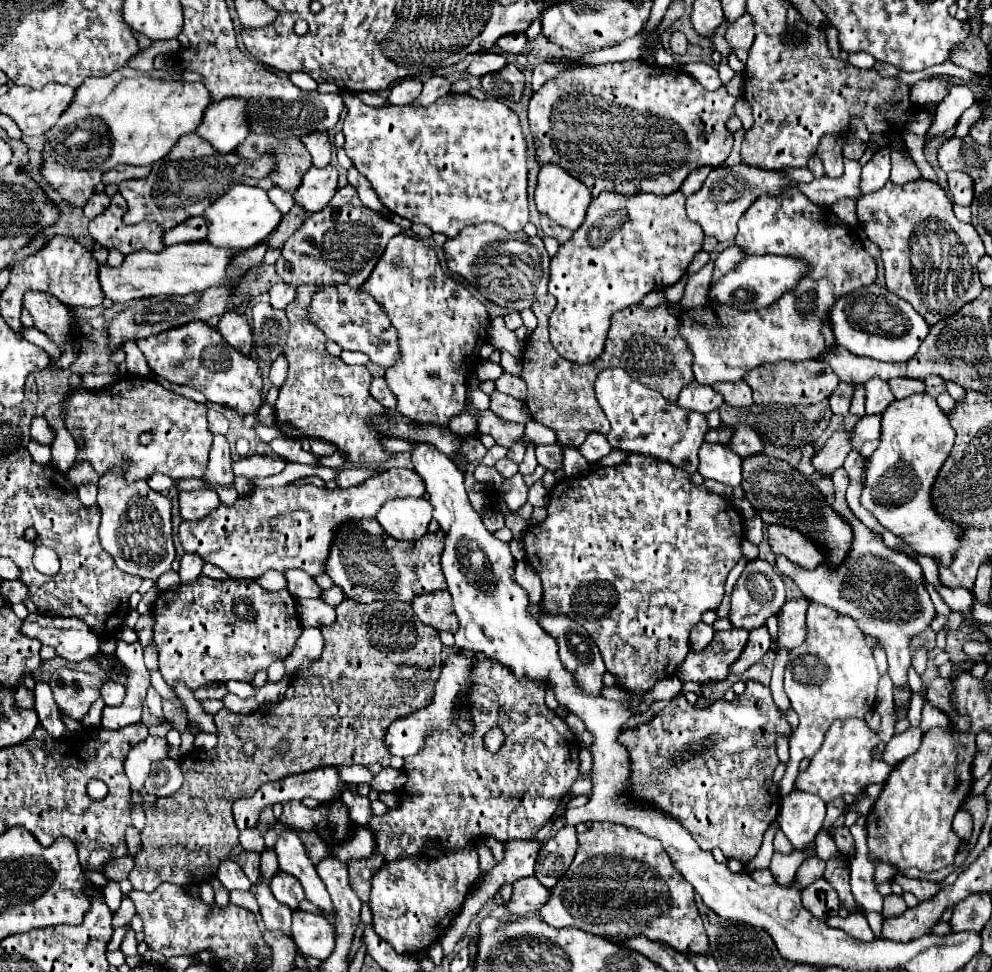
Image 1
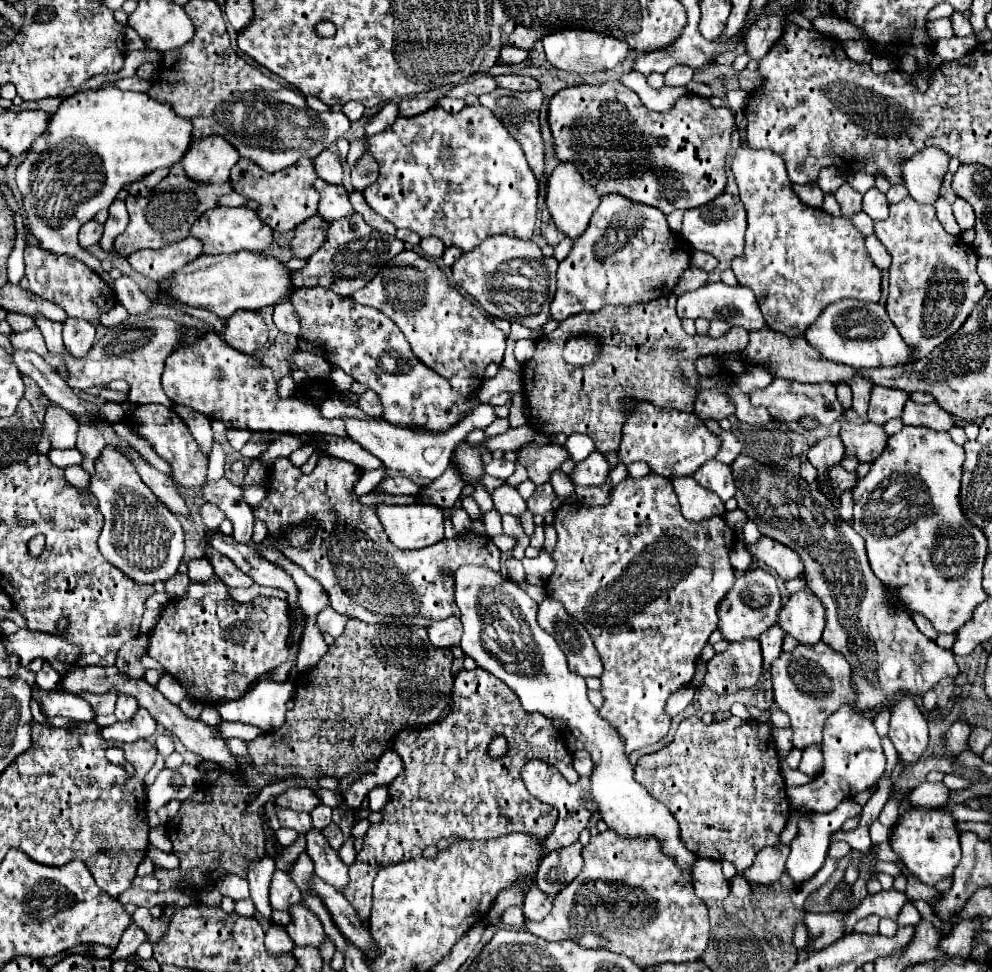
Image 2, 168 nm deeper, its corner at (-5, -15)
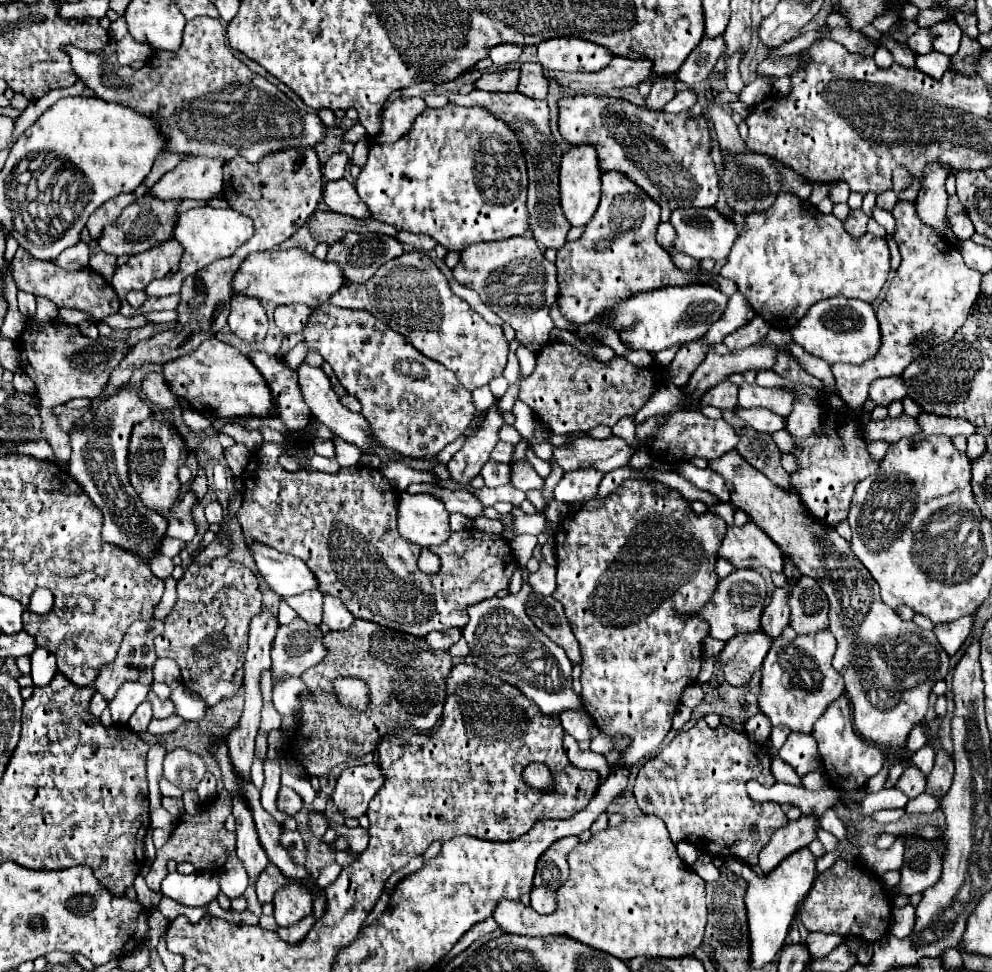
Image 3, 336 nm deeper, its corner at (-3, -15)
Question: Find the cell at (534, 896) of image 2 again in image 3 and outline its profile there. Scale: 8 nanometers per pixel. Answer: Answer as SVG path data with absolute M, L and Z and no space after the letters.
M547 888L531 890L531 908L539 914L551 914L557 908L557 894Z

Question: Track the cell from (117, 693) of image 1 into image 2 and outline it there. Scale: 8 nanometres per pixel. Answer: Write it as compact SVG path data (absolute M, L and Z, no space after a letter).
M121 694L117 698L117 706L115 706L115 716L117 720L129 720L135 712L137 712L137 702L133 696L127 696L127 694Z

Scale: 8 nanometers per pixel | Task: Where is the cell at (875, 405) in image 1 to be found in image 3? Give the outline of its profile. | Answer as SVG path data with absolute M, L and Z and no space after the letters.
M887 376L887 378L877 378L871 388L869 388L869 398L875 404L883 404L887 406L893 400L901 400L905 398L907 388L901 376Z

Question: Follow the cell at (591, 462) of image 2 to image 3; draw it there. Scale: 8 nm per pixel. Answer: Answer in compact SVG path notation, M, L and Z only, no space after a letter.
M583 468L577 472L565 472L554 489L554 499L567 504L583 504L595 498L603 474L595 468Z

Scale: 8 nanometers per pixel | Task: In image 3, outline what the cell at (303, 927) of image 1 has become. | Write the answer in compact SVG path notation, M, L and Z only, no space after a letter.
M289 880L273 896L273 916L279 926L291 926L313 912L313 894L305 884Z

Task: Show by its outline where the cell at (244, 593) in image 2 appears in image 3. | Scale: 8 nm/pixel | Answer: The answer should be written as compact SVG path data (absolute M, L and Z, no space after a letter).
M305 592L301 596L293 596L287 600L289 606L307 622L321 624L323 620L323 594L321 592Z

